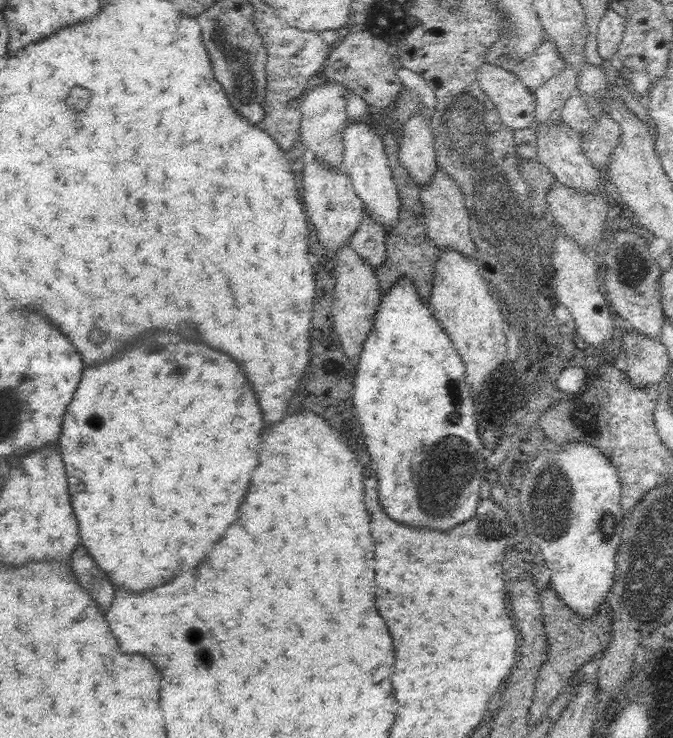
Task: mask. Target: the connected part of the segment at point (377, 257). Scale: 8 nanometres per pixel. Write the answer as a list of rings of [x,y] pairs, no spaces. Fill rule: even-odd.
[[[365,212],[356,233],[352,235],[350,245],[358,255],[373,269],[378,269],[386,261],[386,230]]]

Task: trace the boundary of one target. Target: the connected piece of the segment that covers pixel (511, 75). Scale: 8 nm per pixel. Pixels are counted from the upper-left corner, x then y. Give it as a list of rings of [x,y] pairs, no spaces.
[[[485,62],[477,70],[477,81],[496,105],[501,119],[513,131],[531,126],[535,120],[536,99],[533,91],[529,89],[517,73],[498,65]]]

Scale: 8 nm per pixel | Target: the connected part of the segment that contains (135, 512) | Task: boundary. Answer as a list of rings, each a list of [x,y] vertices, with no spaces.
[[[154,332],[146,336],[138,346],[132,346],[126,352],[122,352],[116,360],[94,366],[94,370],[92,366],[84,370],[80,390],[76,390],[74,400],[70,402],[70,408],[64,416],[62,436],[57,446],[60,446],[58,450],[68,472],[68,488],[72,496],[72,508],[78,518],[80,542],[86,546],[88,554],[96,560],[98,568],[106,572],[114,586],[122,586],[130,592],[152,590],[180,576],[184,568],[196,568],[212,552],[214,544],[224,536],[226,528],[238,518],[240,504],[250,484],[250,472],[254,472],[256,468],[258,440],[262,428],[262,412],[242,368],[230,356],[212,350],[202,342],[186,342],[178,334]]]

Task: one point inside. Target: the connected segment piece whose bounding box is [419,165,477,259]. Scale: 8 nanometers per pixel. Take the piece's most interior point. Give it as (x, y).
(447, 219)

